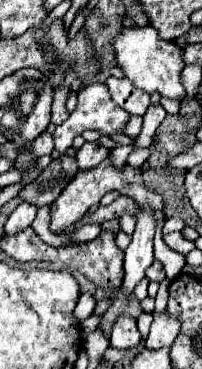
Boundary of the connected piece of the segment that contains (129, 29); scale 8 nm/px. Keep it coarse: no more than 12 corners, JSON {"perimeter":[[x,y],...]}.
{"perimeter":[[120,26],[116,66],[136,88],[184,98],[182,50],[152,26]]}

